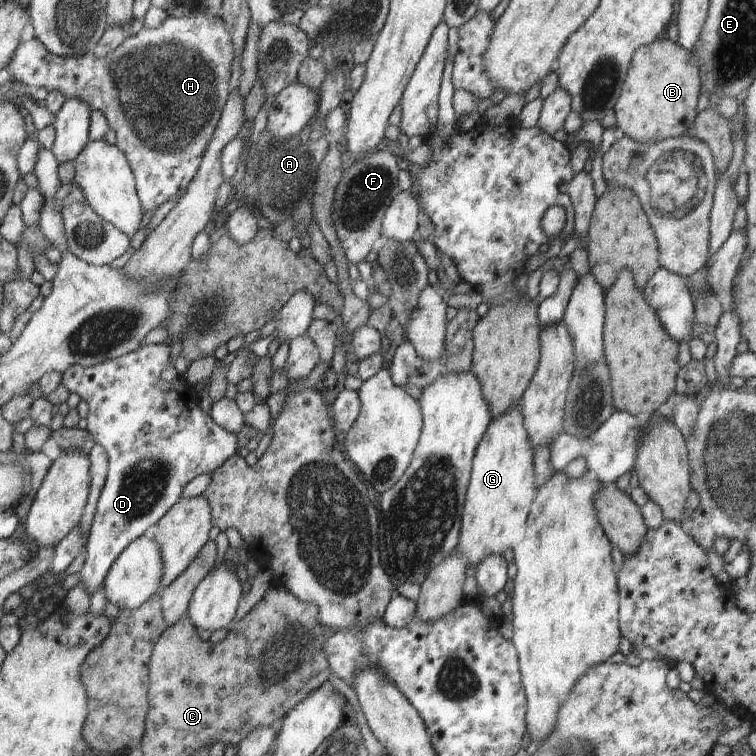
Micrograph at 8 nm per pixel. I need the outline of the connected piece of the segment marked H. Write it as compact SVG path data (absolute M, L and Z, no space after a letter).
M205 10L180 18L168 16L156 28L144 26L104 58L96 58L93 54L62 58L48 52L34 37L18 44L9 64L12 78L18 84L56 90L66 99L78 98L86 102L90 110L104 113L109 128L116 132L115 145L124 154L134 173L140 206L144 212L154 214L163 203L184 196L190 181L196 176L229 96L233 55L231 34L226 24Z

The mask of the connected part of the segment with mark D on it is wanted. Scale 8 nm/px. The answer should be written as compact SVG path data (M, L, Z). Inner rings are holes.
M153 344L142 345L140 350L136 352L130 352L118 360L106 360L106 362L101 362L100 364L86 367L80 365L70 366L62 373L62 383L71 392L76 392L80 396L81 400L84 400L89 406L89 412L87 415L87 431L94 438L94 444L102 446L106 450L108 455L108 470L107 477L102 487L101 494L97 502L97 510L92 522L92 528L88 537L88 542L86 542L86 561L82 566L80 571L82 586L84 590L92 596L100 584L105 581L106 575L110 570L112 564L121 552L136 538L145 534L148 529L153 529L154 525L170 510L170 507L174 506L176 502L181 498L182 491L186 488L187 484L190 484L194 478L200 474L211 474L219 466L222 466L232 455L236 455L237 448L237 437L228 432L226 428L220 428L218 424L212 420L209 414L206 414L199 406L199 393L195 390L195 387L191 384L187 384L185 376L183 374L178 374L178 383L175 386L170 387L162 381L162 372L170 366L170 348L166 344Z

